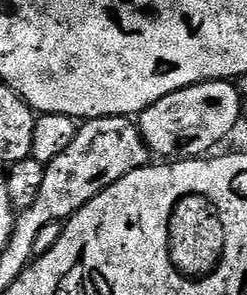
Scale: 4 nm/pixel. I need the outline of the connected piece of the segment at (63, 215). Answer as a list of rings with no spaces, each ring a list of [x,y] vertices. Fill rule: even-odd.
[[[130,117],[86,119],[78,127],[72,144],[46,165],[38,198],[24,212],[33,214],[33,226],[37,226],[40,232],[41,228],[51,222],[66,221],[110,184],[132,170],[140,170],[148,165],[150,160],[149,146],[141,134],[140,127]],[[113,130],[117,130],[117,134],[113,134]],[[49,194],[53,194],[53,202],[57,202],[61,210],[49,210]]]

